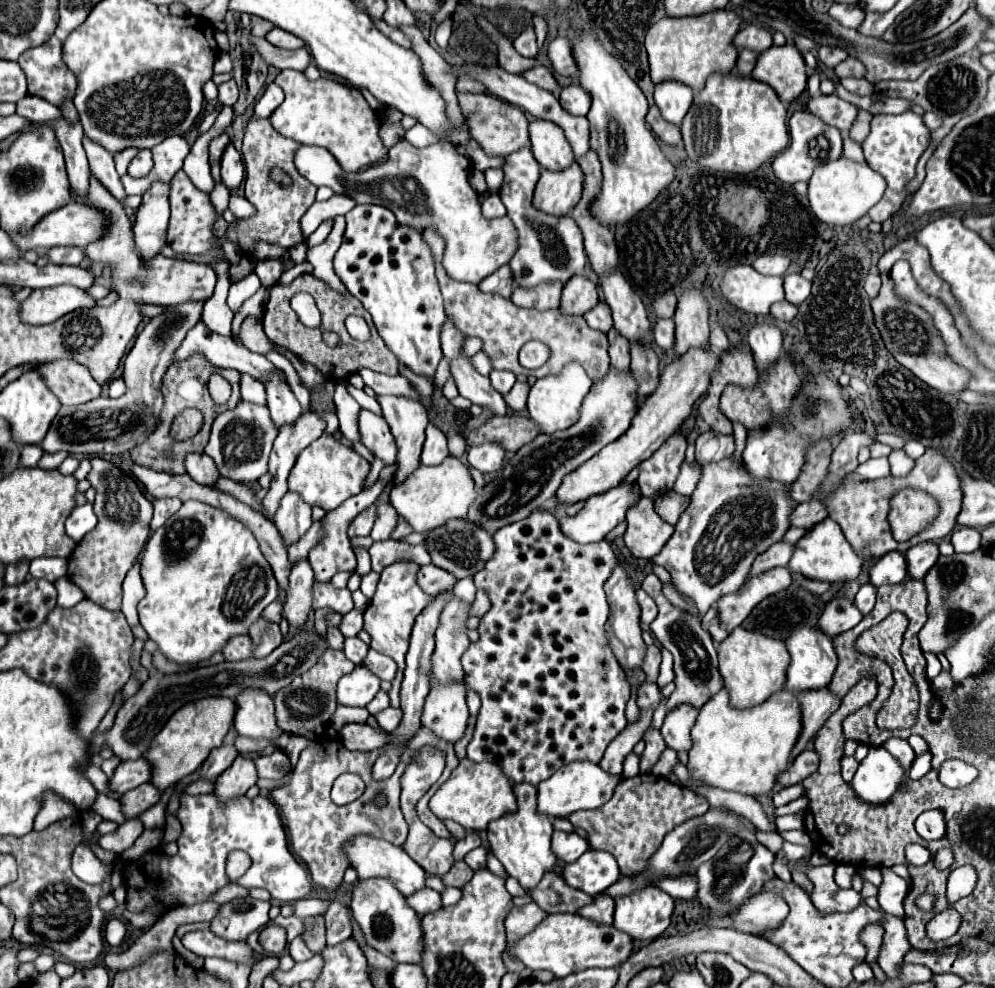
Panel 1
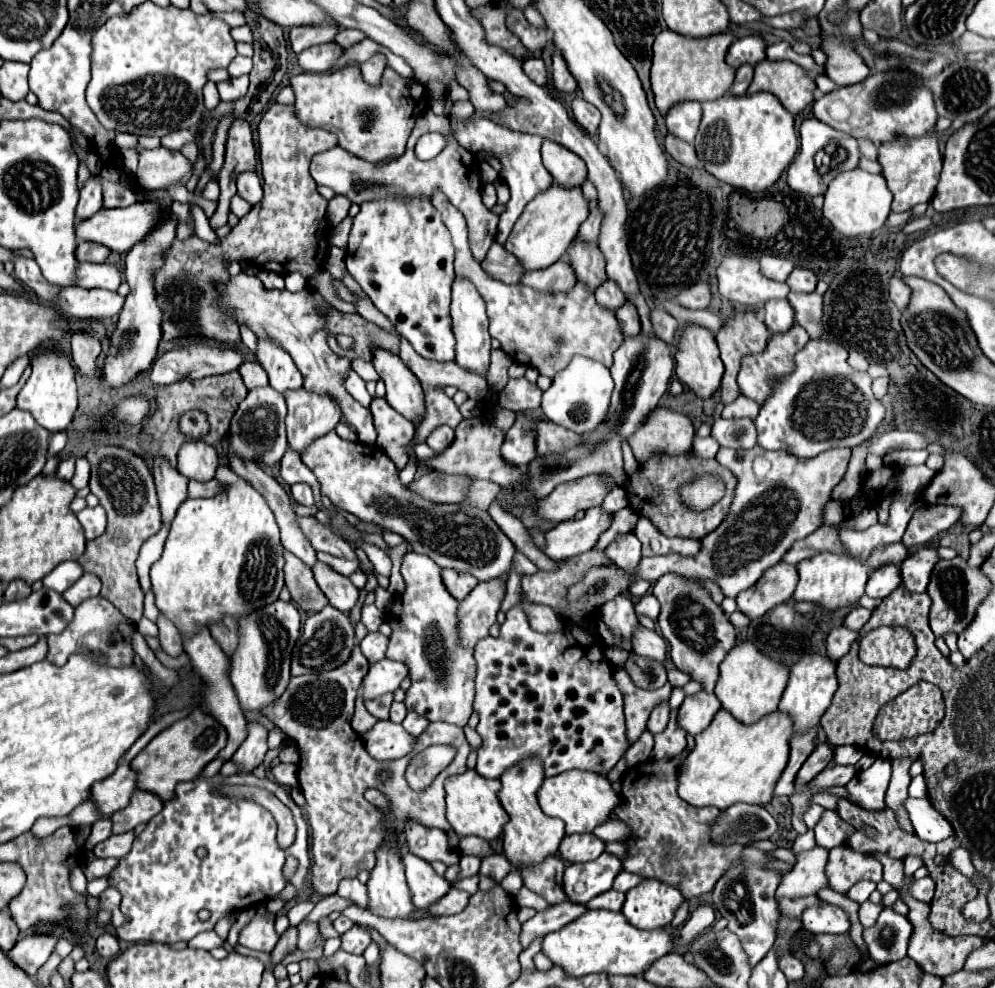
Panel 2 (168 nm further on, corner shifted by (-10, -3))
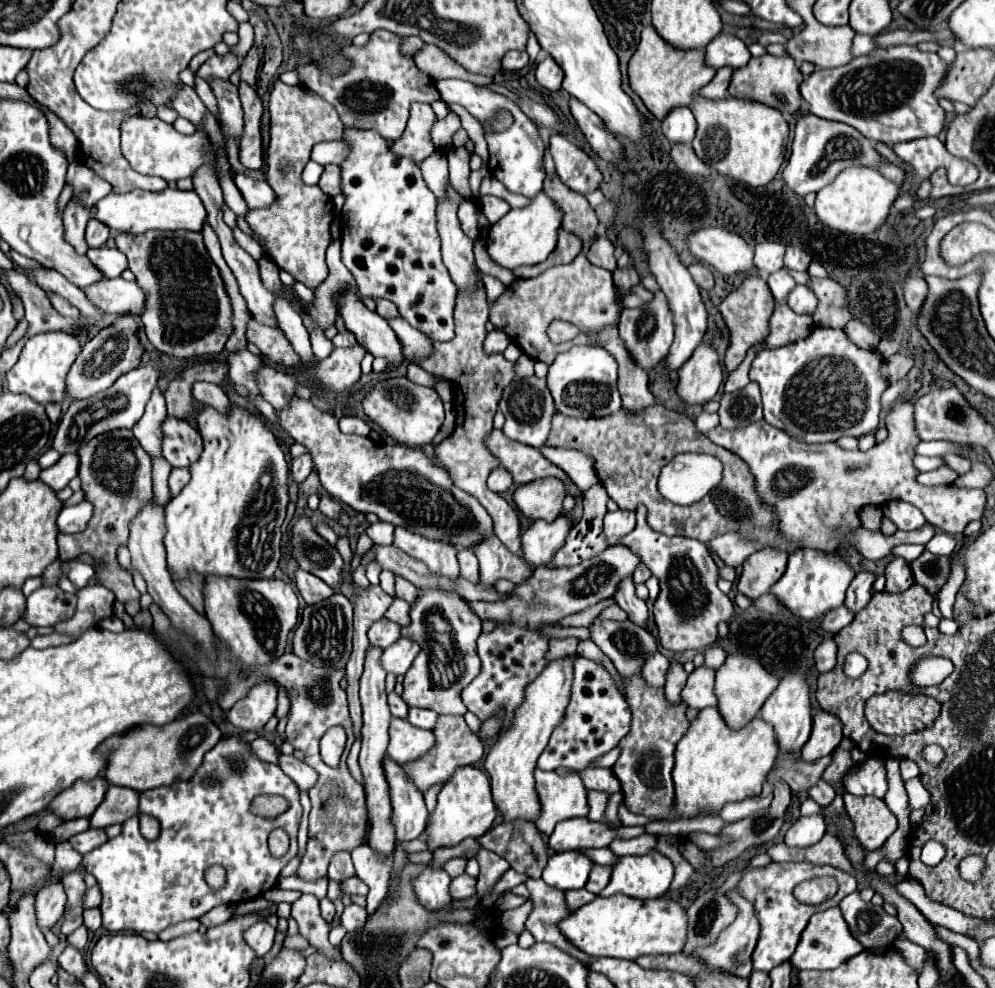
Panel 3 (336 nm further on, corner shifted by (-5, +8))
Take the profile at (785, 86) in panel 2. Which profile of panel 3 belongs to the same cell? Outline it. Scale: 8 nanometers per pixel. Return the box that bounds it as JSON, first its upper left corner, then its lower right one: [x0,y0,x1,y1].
[729,53,803,115]

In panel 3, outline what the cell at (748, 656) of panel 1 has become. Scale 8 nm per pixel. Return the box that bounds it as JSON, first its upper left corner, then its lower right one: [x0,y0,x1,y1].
[715,653,779,727]

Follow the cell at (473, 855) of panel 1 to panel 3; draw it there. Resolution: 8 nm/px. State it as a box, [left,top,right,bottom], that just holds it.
[475,849,509,897]

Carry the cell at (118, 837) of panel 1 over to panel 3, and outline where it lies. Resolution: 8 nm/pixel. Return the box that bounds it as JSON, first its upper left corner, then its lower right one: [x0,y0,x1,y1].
[69,829,109,855]

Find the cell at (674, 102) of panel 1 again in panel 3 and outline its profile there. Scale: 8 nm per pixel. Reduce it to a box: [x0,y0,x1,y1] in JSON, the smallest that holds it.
[661,107,695,143]

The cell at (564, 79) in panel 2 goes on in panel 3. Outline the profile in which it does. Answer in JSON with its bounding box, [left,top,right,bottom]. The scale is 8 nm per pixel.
[535,55,563,91]

